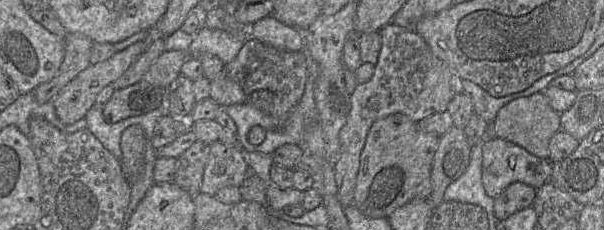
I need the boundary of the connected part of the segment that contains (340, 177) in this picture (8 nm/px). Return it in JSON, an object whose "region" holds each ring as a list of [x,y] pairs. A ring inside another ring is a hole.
{"region":[[[391,22],[379,31],[381,37],[381,49],[378,61],[375,64],[373,76],[367,83],[356,86],[350,96],[351,106],[345,125],[339,133],[340,149],[334,163],[335,180],[337,185],[337,199],[345,208],[354,204],[354,192],[357,173],[360,165],[360,155],[365,145],[367,134],[372,124],[392,114],[404,114],[414,122],[418,122],[435,113],[447,111],[450,101],[460,93],[463,93],[462,80],[443,61],[438,59],[431,51],[423,38],[415,32],[402,28]]]}

